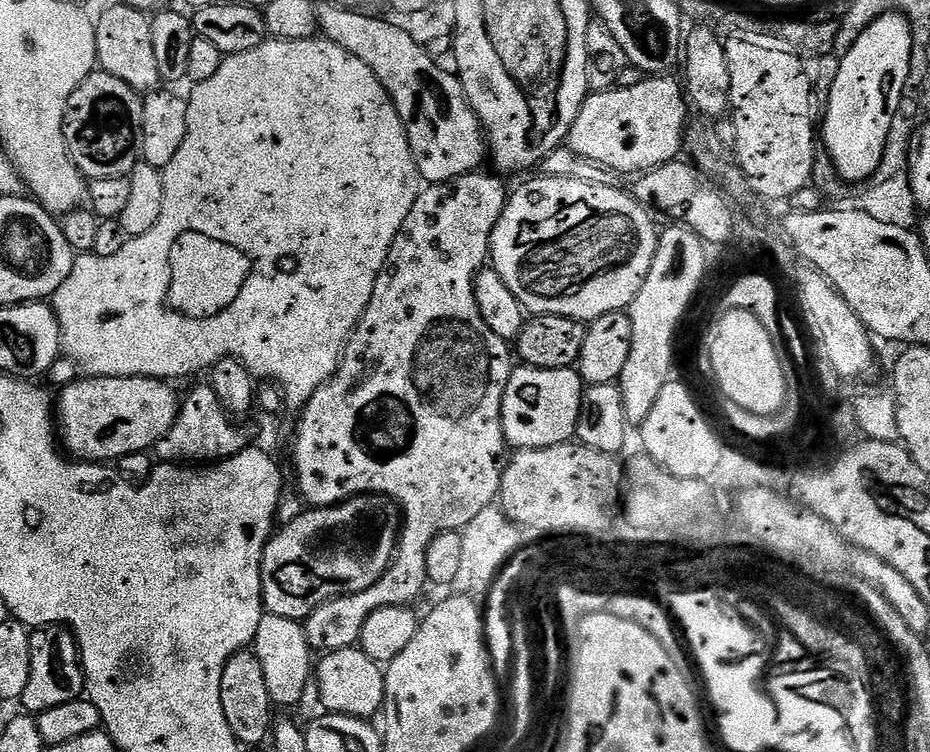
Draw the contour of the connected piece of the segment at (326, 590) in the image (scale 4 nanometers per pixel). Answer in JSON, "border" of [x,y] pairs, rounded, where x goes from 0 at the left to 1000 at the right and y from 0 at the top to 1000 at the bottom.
{"border":[[[392,657],[378,660],[354,676],[332,674],[324,686],[316,689],[316,694],[304,698],[284,729],[280,762],[285,810],[303,822],[326,827],[353,798],[402,779],[402,774],[406,774],[406,769],[411,769],[411,763],[422,751],[431,701],[432,682],[426,666],[418,665],[416,660]]]}

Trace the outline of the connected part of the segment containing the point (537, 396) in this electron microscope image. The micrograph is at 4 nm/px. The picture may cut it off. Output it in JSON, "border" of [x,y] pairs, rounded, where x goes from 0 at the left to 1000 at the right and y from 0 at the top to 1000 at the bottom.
{"border":[[[555,487],[540,532],[542,584],[552,597],[590,596],[612,589],[628,544],[630,512],[618,488],[587,492]]]}

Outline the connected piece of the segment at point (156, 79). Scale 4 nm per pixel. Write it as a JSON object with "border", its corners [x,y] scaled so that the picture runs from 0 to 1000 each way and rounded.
{"border":[[[125,3],[101,27],[103,35],[103,77],[106,89],[118,97],[123,104],[135,109],[144,121],[158,125],[173,116],[174,108],[170,98],[170,81],[166,73],[166,45],[163,28],[147,11]]]}

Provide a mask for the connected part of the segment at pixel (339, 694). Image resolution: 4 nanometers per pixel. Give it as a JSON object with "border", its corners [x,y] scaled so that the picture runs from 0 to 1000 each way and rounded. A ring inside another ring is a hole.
{"border":[[[380,859],[345,871],[338,888],[338,906],[344,915],[345,934],[353,949],[384,952],[386,957],[399,959],[410,951],[413,940],[413,896],[410,884],[388,862]]]}

